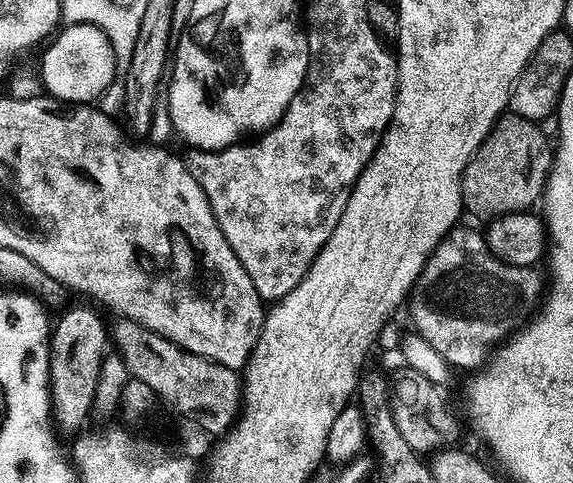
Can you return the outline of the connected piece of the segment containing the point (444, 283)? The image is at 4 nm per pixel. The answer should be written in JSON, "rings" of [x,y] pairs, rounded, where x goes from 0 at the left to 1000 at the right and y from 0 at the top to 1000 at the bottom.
{"rings":[[[803,464],[787,476],[766,503],[764,513],[745,534],[745,549],[724,582],[724,598],[714,611],[717,650],[724,656],[723,681],[750,716],[763,720],[782,760],[803,758],[822,766],[850,741],[850,731],[876,700],[890,702],[914,673],[913,625],[934,625],[948,600],[948,576],[939,557],[923,551],[885,551],[857,528],[850,495],[829,476],[813,476]]]}

